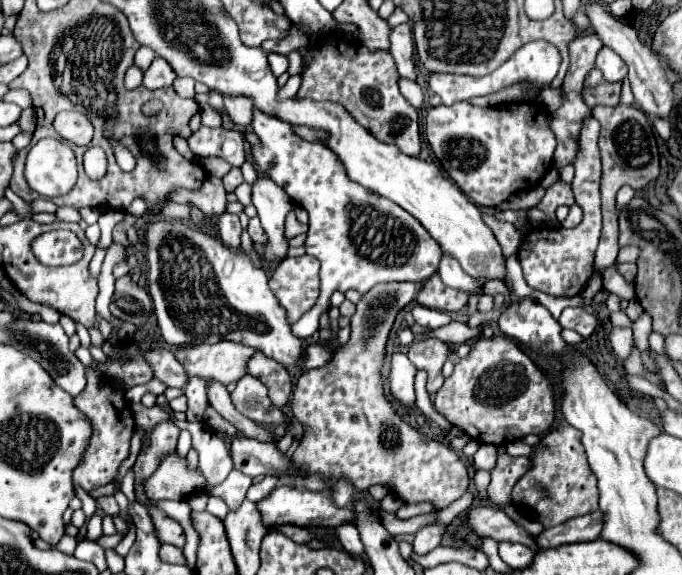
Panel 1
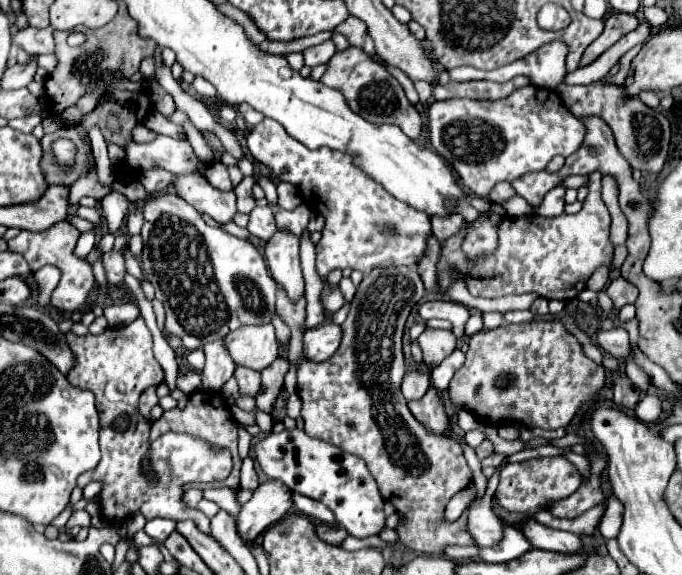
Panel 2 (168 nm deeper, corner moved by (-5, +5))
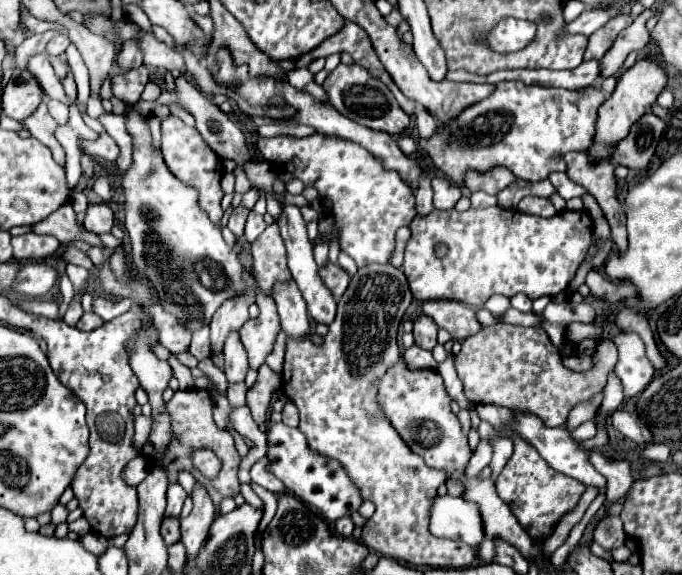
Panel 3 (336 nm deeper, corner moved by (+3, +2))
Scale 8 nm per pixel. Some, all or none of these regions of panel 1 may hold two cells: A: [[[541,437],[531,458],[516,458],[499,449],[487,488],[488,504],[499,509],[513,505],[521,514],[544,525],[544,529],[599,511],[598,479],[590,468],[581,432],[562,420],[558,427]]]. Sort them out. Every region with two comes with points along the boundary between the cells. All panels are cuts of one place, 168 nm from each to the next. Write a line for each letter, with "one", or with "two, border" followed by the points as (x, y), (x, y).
A: two, border (531, 458), (531, 466), (515, 483), (512, 489), (511, 499), (513, 504)

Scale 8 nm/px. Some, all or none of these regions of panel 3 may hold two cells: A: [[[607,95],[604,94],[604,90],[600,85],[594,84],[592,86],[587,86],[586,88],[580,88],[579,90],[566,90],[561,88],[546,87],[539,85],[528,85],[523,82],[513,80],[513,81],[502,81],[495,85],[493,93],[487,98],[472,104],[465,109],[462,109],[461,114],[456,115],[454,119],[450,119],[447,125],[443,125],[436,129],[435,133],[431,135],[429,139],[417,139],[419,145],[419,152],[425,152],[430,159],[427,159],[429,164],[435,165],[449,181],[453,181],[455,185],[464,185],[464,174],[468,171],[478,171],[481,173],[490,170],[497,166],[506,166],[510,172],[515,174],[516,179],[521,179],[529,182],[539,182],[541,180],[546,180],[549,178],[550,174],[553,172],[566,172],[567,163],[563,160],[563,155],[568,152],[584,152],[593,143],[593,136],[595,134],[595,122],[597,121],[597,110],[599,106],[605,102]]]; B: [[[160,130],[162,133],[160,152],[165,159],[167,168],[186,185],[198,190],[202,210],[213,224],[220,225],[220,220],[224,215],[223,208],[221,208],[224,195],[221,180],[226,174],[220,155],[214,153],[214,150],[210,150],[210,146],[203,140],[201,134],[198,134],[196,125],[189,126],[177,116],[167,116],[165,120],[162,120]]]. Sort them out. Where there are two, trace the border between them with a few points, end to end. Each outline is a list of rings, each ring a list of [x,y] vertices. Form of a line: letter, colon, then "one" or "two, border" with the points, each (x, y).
A: one
B: one

